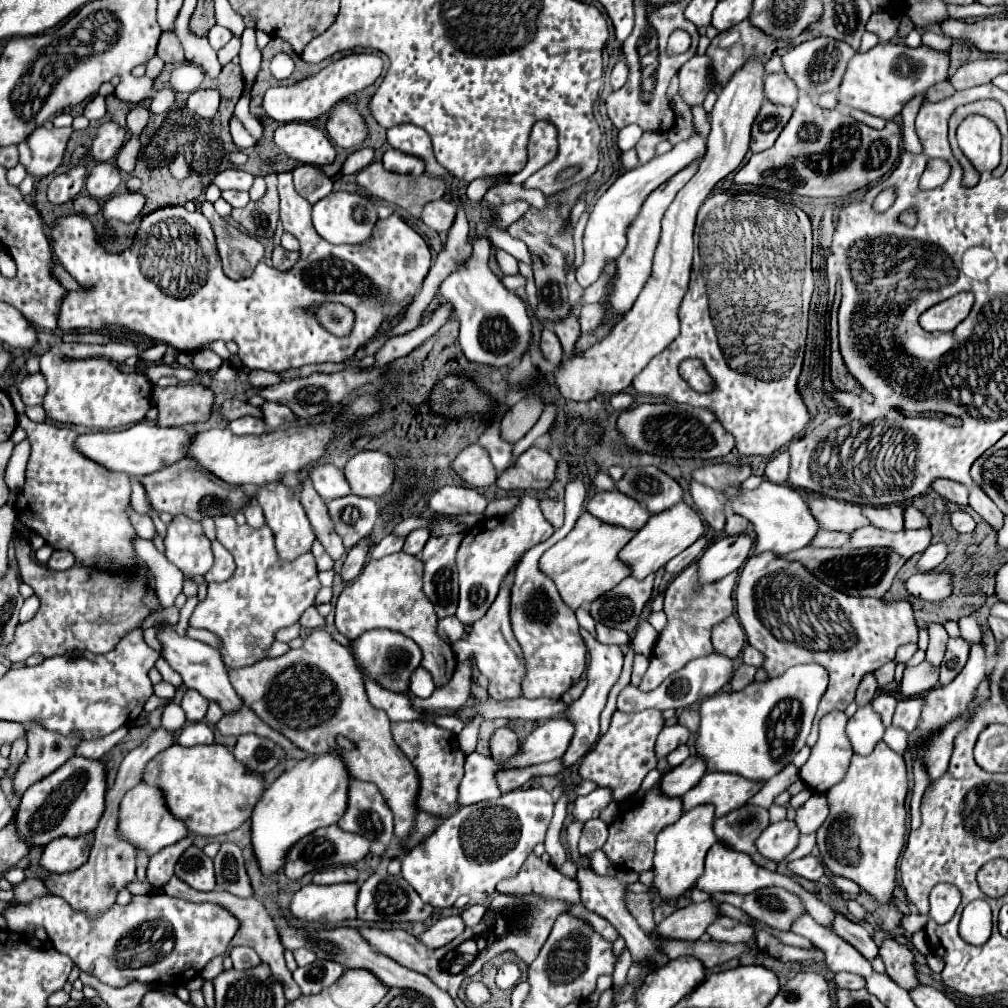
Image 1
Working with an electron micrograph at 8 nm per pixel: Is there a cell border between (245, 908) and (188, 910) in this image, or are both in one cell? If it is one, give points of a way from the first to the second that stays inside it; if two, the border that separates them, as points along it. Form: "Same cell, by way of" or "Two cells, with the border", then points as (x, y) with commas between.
Two cells, with the border (166, 894), (170, 897), (179, 897), (188, 901), (213, 901), (223, 905), (238, 918), (239, 929), (234, 936)

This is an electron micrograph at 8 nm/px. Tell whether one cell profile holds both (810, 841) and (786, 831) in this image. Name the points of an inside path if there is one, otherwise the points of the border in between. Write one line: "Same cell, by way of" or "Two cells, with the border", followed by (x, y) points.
Two cells, with the border (784, 860), (796, 848), (799, 836), (801, 834)

